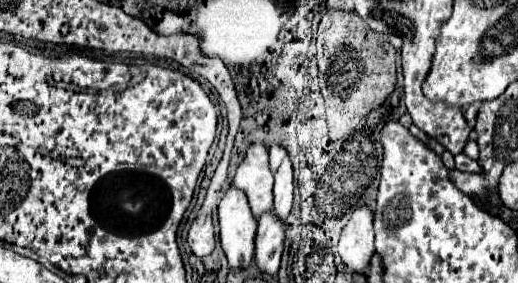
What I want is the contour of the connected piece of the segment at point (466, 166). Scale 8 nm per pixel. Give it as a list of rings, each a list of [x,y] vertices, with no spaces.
[[[464,153],[456,155],[456,169],[458,171],[468,171],[468,173],[482,173],[482,167],[478,167],[478,163],[470,157],[466,157]]]

